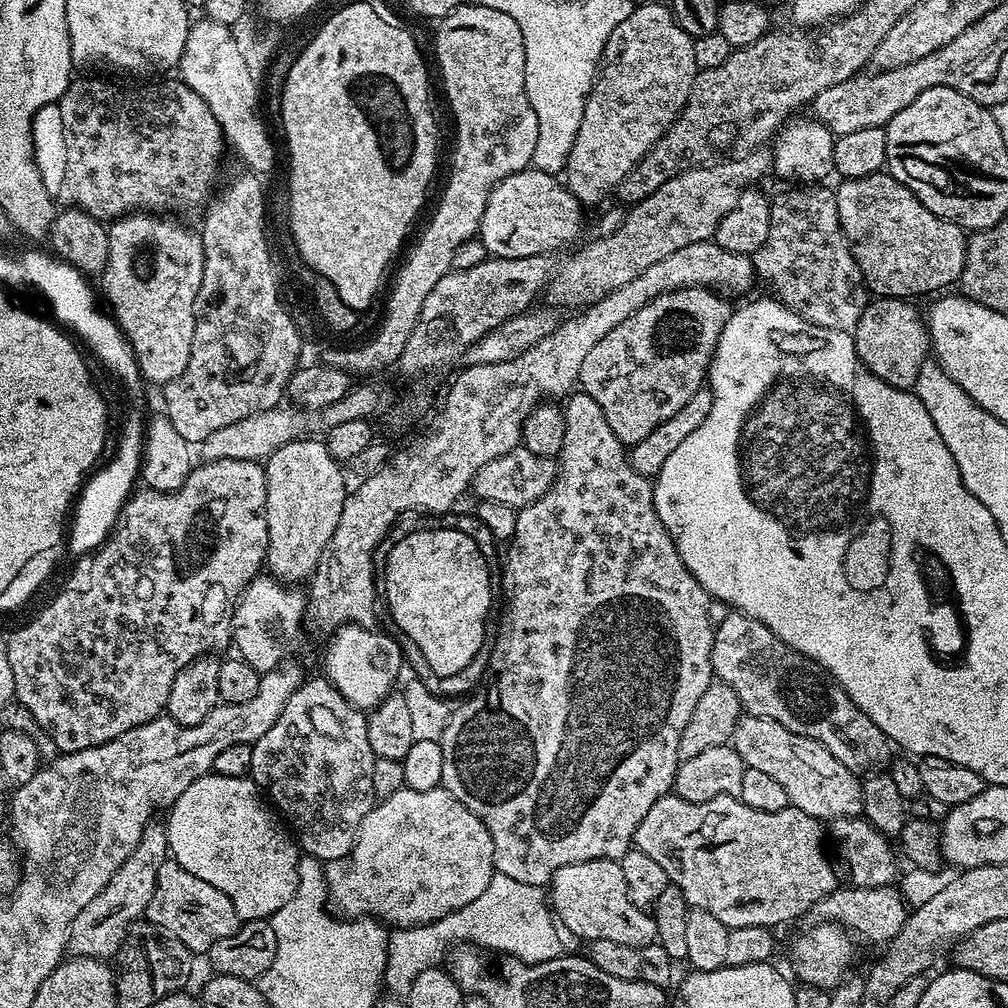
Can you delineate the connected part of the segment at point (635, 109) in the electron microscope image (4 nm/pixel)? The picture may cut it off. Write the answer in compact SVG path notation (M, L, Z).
M640 4L633 7L630 18L625 18L614 26L614 34L604 47L602 63L596 73L596 80L588 95L588 101L582 114L582 126L574 138L574 146L568 155L568 165L562 176L569 192L580 201L581 205L603 205L609 195L615 193L616 187L638 166L638 162L668 131L669 126L680 117L680 112L688 104L692 87L698 71L694 62L693 37L678 26L671 7L664 4Z

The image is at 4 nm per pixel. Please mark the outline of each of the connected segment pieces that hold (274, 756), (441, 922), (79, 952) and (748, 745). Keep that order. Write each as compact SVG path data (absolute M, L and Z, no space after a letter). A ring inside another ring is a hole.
M305 679L294 694L290 694L286 706L282 706L278 722L274 722L274 726L252 745L250 779L290 825L299 847L315 860L327 862L348 856L356 845L356 829L362 818L370 814L377 799L372 779L376 755L370 750L370 738L366 738L368 722L365 713L342 698L328 679L319 679Z
M496 871L490 878L490 886L486 886L486 891L478 894L474 902L466 902L466 906L429 924L419 924L413 928L397 928L389 935L383 987L389 997L407 997L414 978L418 978L422 970L439 965L445 959L449 949L462 944L475 944L477 948L485 949L493 954L517 956L519 960L527 964L541 964L558 958L562 954L560 936L562 937L562 932L546 899L545 889L541 886L530 886L526 882L517 882L515 878L506 878L506 874Z
M149 822L146 830L142 830L142 838L138 846L118 866L114 878L90 898L87 906L78 910L78 918L72 920L68 952L72 956L89 956L95 960L111 961L119 953L122 942L129 928L147 913L150 894L154 894L154 886L158 878L158 870L169 859L168 830L163 823Z
M747 714L741 715L730 743L734 750L738 750L745 768L763 770L779 782L782 790L786 790L791 807L821 822L863 813L861 777L846 770L846 766L842 766L842 762L838 762L838 758L834 758L826 746L786 730L786 726L770 718Z

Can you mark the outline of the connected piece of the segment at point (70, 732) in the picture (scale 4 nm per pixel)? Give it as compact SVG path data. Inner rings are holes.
M209 460L201 465L201 468L200 465L193 467L192 473L177 492L143 490L144 492L137 491L129 496L109 538L97 550L75 561L76 569L69 574L64 589L47 601L49 612L45 612L31 627L17 628L11 633L13 636L7 637L10 666L14 670L16 700L26 706L26 710L34 714L34 722L38 722L38 726L42 726L42 730L50 734L57 753L67 754L102 746L126 734L126 730L134 730L156 719L168 707L170 686L174 686L174 678L178 678L178 674L186 670L190 662L220 652L232 644L232 611L236 609L236 601L244 593L248 583L261 575L268 559L266 478L263 467L255 460Z

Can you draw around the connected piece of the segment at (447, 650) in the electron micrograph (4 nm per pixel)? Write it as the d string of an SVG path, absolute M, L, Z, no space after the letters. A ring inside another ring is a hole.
M427 526L416 533L408 533L390 550L385 558L386 596L390 614L399 628L399 635L414 642L426 656L435 674L456 672L457 666L473 667L476 655L484 644L484 623L492 608L492 582L486 559L478 550L472 536L458 529Z

